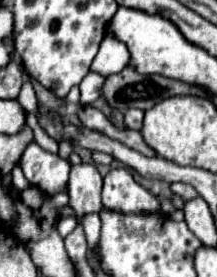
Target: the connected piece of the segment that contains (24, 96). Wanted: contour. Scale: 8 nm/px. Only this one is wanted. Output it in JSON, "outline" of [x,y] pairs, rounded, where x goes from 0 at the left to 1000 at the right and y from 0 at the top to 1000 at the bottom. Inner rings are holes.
{"outline":[[[115,289],[106,296],[106,325],[88,332],[88,354],[78,354],[88,368],[97,368],[97,383],[134,404],[134,412],[171,412],[171,419],[189,419],[189,383],[180,383],[180,368],[171,368],[171,347],[161,347],[161,325],[152,325],[152,303],[143,303],[143,289]]]}

